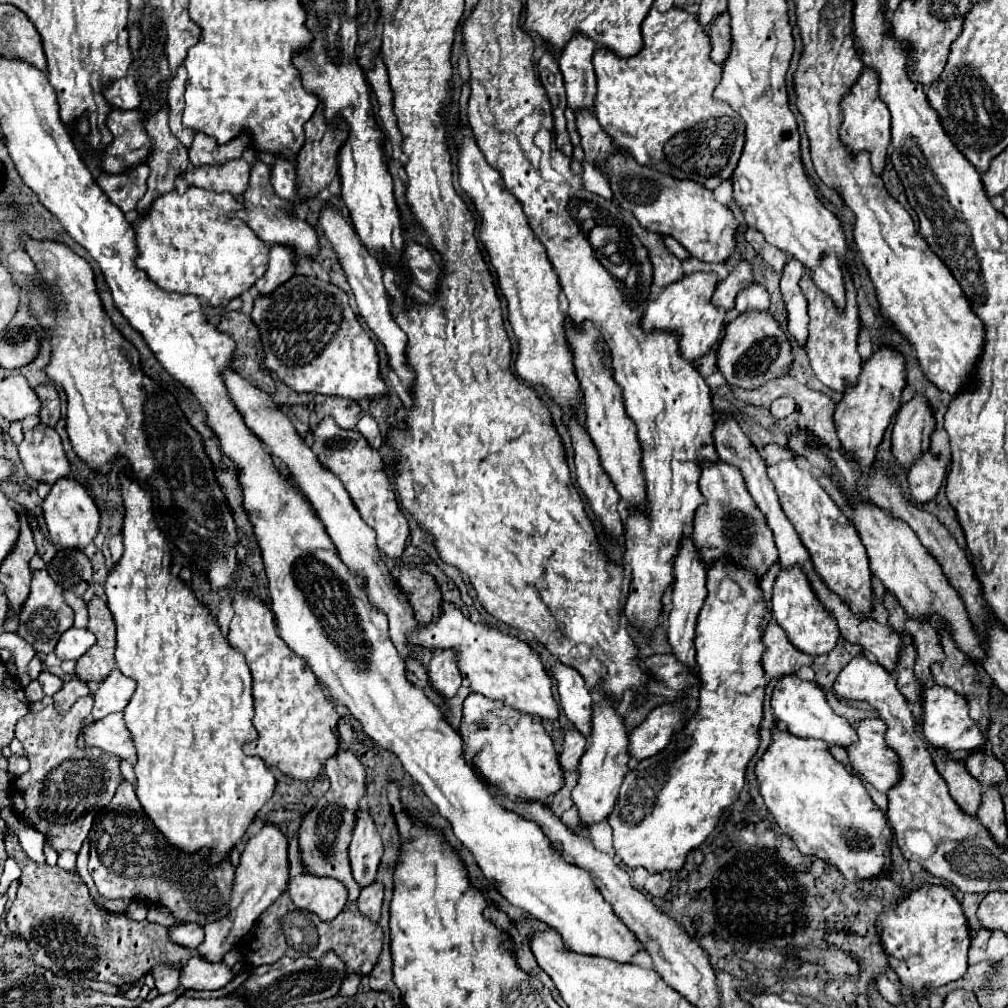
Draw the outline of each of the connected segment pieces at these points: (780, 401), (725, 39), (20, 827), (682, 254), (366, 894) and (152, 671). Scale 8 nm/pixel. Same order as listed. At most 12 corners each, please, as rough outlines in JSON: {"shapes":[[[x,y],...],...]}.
{"shapes":[[[791,396],[773,400],[771,414],[785,418],[795,412]],[[729,14],[709,28],[711,60],[723,64],[729,56]],[[9,808],[1,818],[19,836],[25,852],[37,864],[45,864],[43,834],[13,818]],[[663,236],[665,246],[683,262],[691,254],[671,236]],[[383,884],[361,890],[357,906],[373,922],[381,916]],[[119,472],[137,798],[219,862],[273,796],[251,672]]]}

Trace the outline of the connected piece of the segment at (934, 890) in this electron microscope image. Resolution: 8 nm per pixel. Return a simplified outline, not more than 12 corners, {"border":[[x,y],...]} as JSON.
{"border":[[923,884],[877,922],[913,996],[967,970],[963,906]]}

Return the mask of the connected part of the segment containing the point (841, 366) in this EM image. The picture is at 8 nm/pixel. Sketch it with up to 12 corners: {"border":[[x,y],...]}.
{"border":[[811,274],[807,356],[815,376],[845,392],[861,372],[859,304],[851,274],[839,310]]}

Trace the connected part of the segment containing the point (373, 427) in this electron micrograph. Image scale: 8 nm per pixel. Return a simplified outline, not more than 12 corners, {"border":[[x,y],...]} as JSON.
{"border":[[369,414],[357,430],[375,450],[383,446],[383,434]]}

